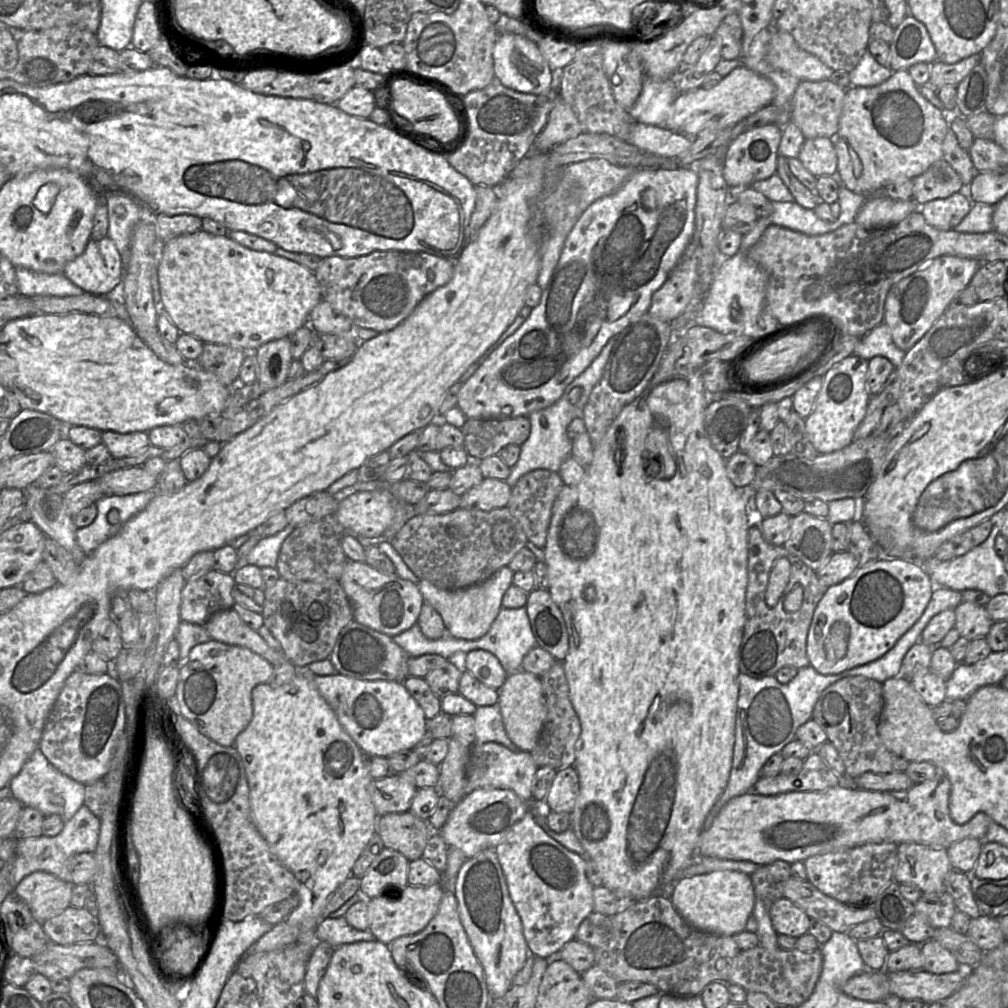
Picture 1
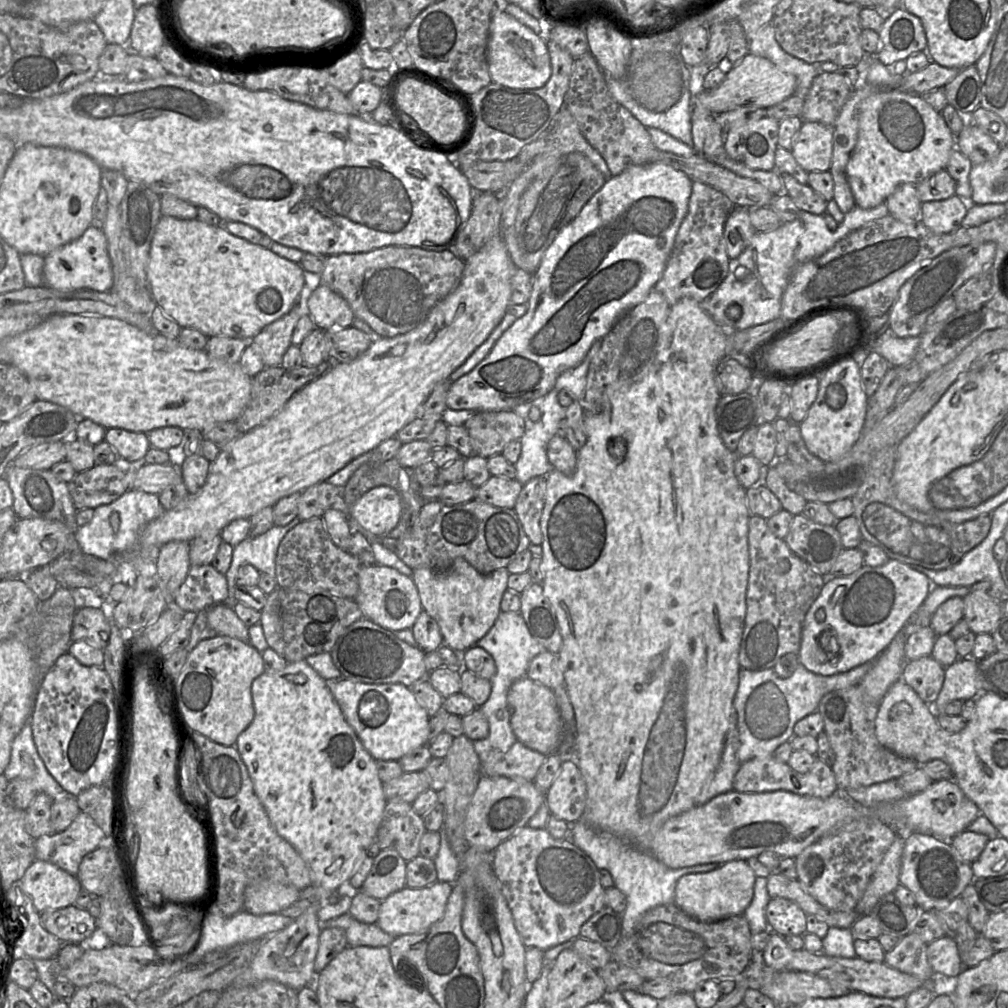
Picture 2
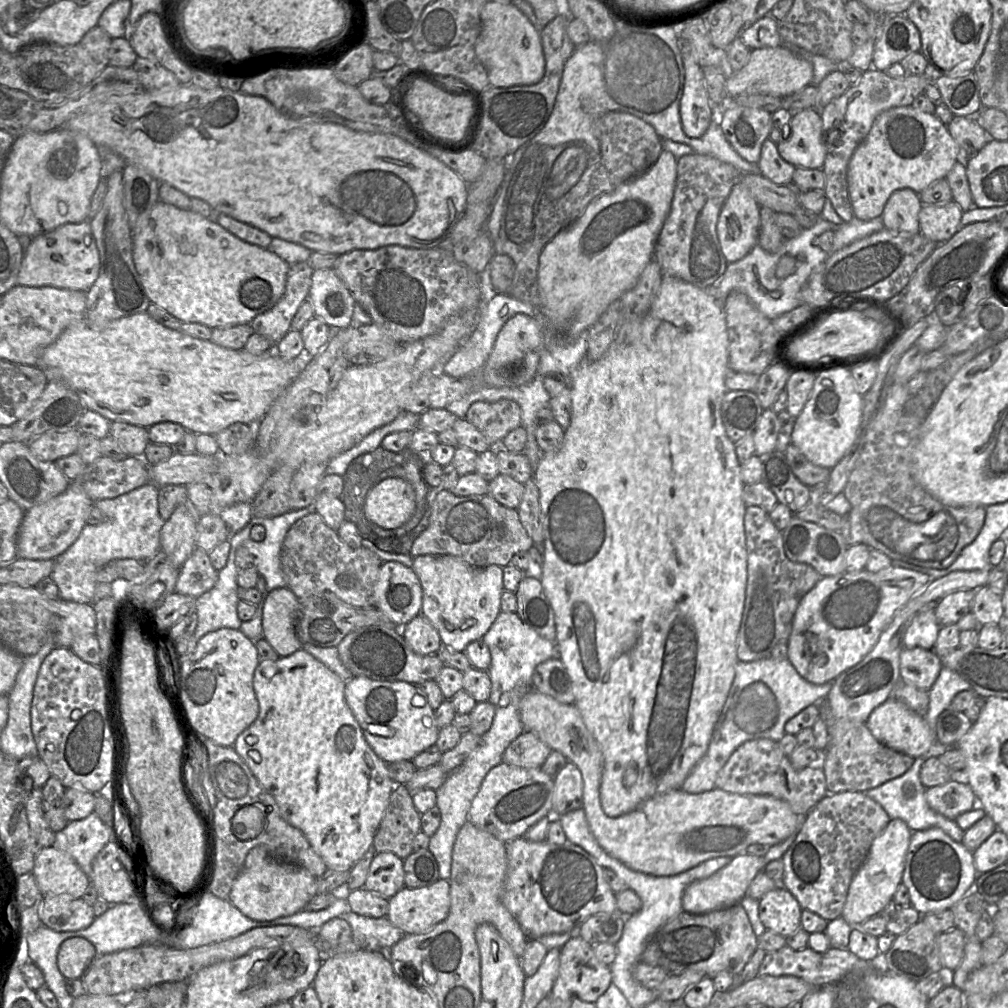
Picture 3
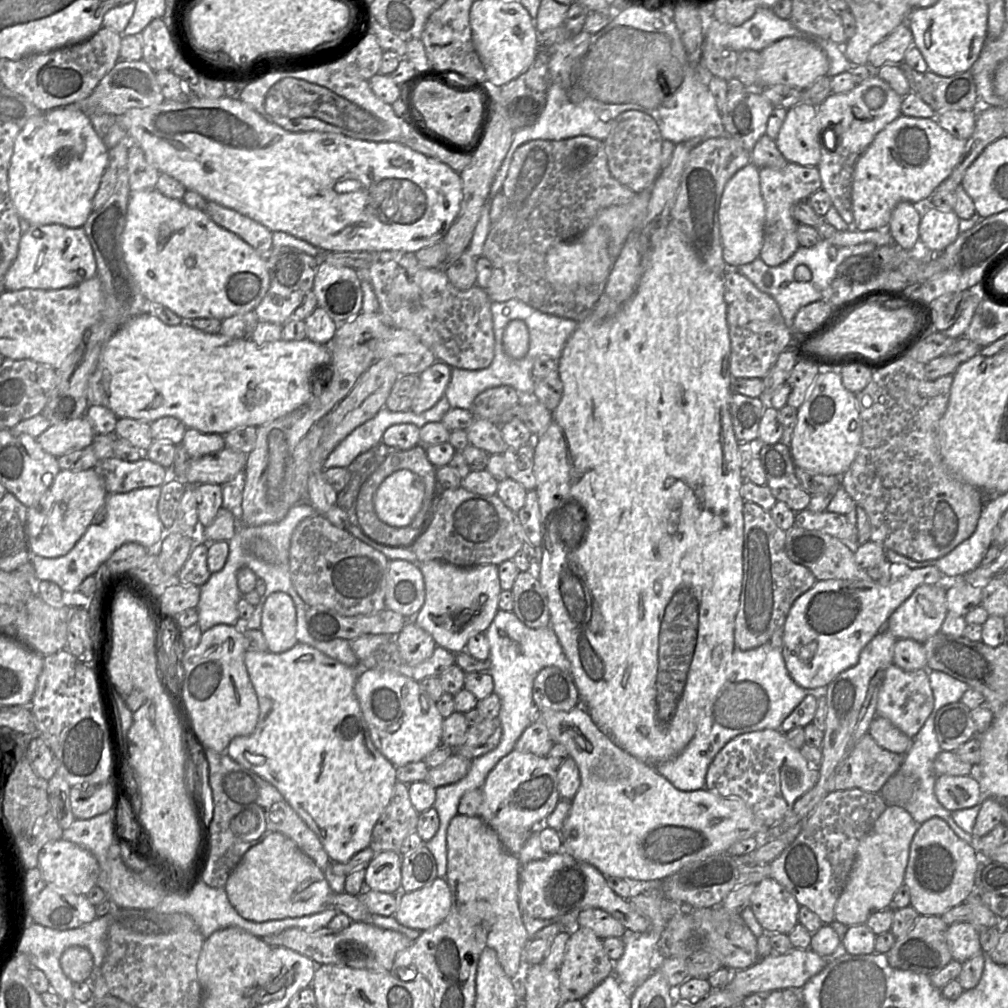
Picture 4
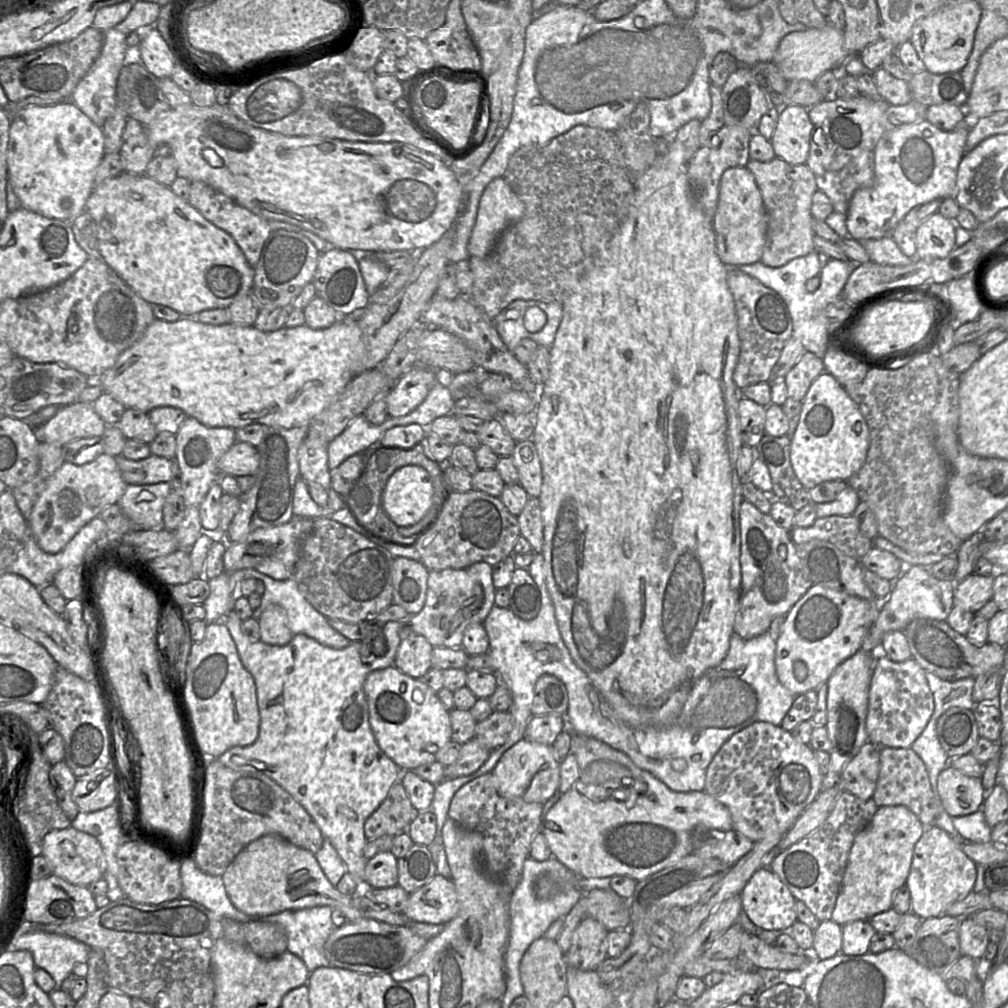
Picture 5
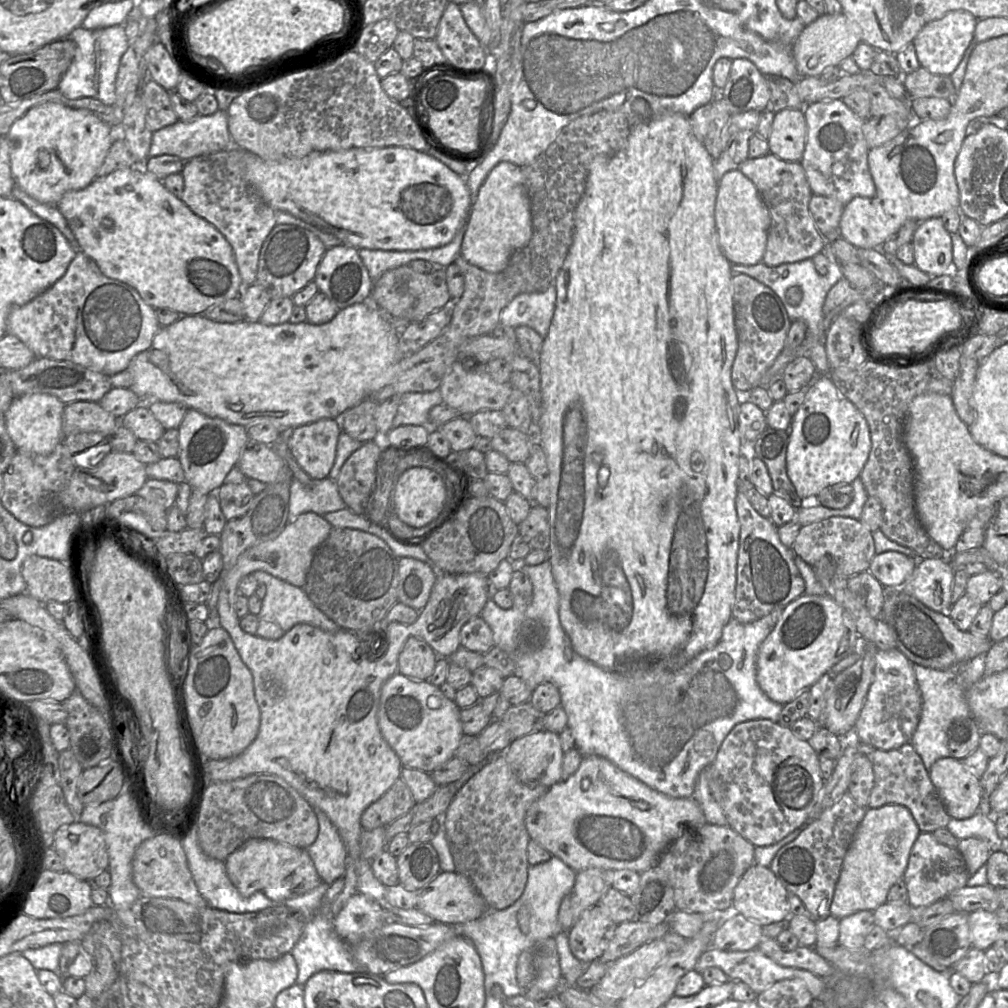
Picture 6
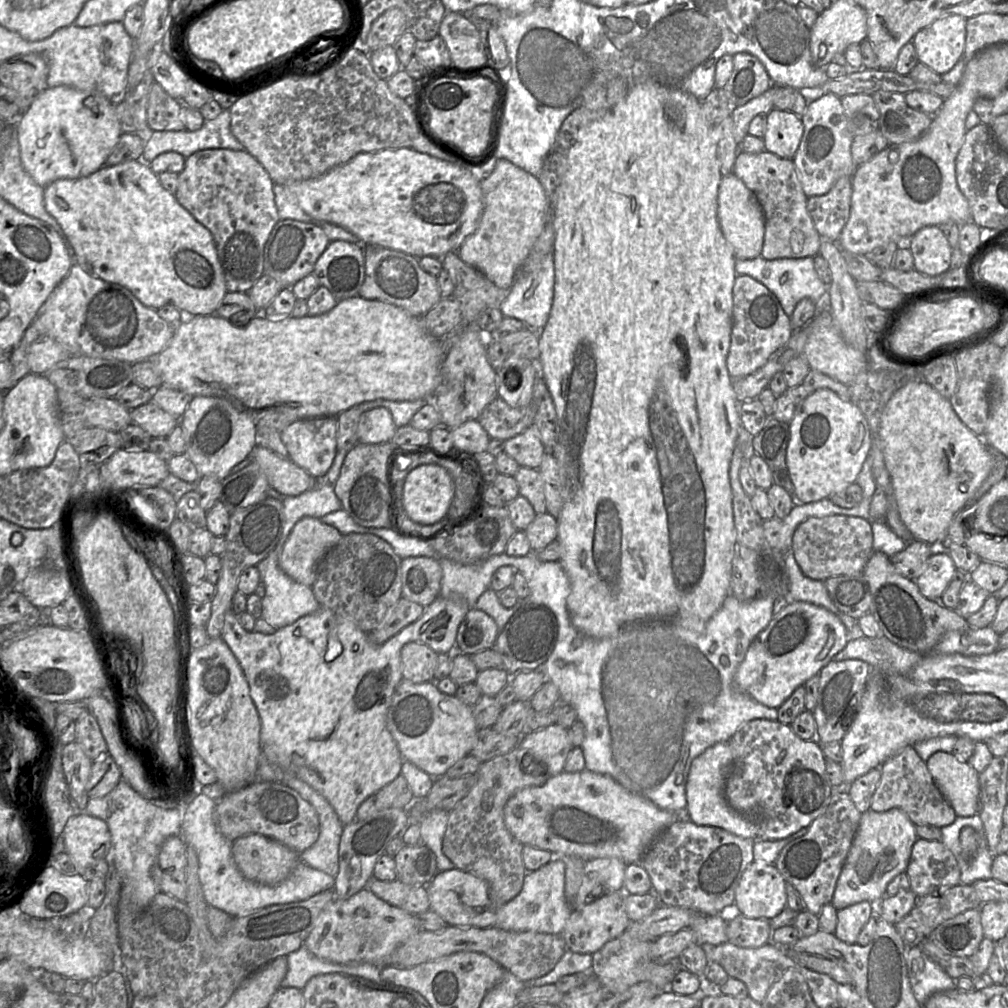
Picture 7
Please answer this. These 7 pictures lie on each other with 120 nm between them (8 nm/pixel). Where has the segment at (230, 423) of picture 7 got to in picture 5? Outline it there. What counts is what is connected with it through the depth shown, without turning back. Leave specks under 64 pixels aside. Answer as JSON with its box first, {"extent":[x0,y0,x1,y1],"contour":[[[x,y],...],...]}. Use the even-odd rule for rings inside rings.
{"extent":[175,416,236,508],"contour":[[[187,416],[175,436],[177,476],[181,478],[186,508],[199,506],[211,486],[219,480],[218,460],[236,442],[235,430],[229,427],[208,427],[196,418]]]}

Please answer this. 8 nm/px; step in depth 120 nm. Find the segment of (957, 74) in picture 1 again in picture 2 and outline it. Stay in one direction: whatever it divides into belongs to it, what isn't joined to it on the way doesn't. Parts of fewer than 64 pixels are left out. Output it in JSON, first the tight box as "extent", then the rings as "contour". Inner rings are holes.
{"extent":[896,62,960,95],"contour":[[[930,62],[924,69],[915,72],[915,73],[909,73],[907,72],[902,78],[902,89],[896,89],[896,90],[902,90],[907,93],[912,93],[916,95],[922,95],[925,92],[928,92],[930,90],[938,89],[938,88],[944,88],[944,86],[952,81],[955,76],[959,73],[960,70],[954,69],[954,68],[946,68],[941,65],[938,65],[935,62]]]}

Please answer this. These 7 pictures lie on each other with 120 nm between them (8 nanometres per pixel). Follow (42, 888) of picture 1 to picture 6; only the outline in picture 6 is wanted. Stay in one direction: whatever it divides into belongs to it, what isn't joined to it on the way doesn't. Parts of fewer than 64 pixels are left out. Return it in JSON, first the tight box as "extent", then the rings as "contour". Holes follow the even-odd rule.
{"extent":[53,821,108,880],"contour":[[[75,821],[59,827],[53,835],[53,848],[62,859],[65,871],[82,880],[88,880],[108,869],[108,853],[104,836],[99,828]]]}

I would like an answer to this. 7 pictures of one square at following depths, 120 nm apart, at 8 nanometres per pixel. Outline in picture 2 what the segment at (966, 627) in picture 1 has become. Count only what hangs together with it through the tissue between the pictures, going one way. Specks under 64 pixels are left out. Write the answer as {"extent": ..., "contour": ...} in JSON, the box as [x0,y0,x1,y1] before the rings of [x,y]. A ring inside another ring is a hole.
{"extent":[963,591,1004,634],"contour":[[[969,591],[963,598],[964,618],[974,634],[989,633],[996,629],[1004,615],[1002,601],[996,600],[981,591]]]}

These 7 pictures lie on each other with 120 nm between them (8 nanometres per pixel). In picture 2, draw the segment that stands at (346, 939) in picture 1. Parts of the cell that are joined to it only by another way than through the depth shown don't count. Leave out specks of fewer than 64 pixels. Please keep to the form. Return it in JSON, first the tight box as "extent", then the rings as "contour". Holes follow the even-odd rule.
{"extent":[323,913,395,947],"contour":[[[348,913],[329,920],[323,926],[344,930],[349,947],[388,947],[395,938],[383,931],[377,923],[360,922]]]}

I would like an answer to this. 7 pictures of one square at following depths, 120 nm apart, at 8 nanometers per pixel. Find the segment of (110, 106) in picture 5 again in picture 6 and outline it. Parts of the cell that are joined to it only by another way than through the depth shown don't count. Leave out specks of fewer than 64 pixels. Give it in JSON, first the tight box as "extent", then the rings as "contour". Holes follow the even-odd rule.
{"extent":[57,25,129,105],"contour":[[[124,25],[106,28],[75,28],[67,37],[76,44],[76,53],[72,63],[63,75],[57,90],[68,99],[91,97],[105,105],[112,105],[116,100],[116,77],[120,61],[129,47]]]}

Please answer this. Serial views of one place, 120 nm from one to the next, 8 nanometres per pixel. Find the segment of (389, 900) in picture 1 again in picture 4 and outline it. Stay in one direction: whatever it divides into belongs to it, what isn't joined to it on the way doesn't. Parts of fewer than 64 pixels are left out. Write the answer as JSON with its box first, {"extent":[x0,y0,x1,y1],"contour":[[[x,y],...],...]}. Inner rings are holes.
{"extent":[396,877,452,931],"contour":[[[437,877],[430,885],[412,892],[401,892],[396,920],[408,928],[425,931],[442,923],[449,915],[452,896],[445,878]]]}

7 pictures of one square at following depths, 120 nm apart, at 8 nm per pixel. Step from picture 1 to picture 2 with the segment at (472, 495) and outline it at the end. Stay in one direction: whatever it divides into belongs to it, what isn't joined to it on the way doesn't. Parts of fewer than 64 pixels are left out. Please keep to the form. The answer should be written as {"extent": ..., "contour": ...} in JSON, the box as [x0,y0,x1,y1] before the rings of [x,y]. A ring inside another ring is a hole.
{"extent":[475,475,523,508],"contour":[[[491,475],[487,482],[476,489],[475,499],[493,506],[513,508],[523,484],[516,478]]]}

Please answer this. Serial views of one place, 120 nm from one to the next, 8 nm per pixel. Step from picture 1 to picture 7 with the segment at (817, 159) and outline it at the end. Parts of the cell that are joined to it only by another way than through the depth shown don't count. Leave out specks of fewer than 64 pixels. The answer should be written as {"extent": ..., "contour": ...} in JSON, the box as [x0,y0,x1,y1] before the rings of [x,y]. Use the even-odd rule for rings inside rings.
{"extent":[763,108,804,159],"contour":[[[774,108],[767,114],[763,137],[765,150],[781,158],[793,159],[803,132],[804,126],[801,117],[791,111]]]}

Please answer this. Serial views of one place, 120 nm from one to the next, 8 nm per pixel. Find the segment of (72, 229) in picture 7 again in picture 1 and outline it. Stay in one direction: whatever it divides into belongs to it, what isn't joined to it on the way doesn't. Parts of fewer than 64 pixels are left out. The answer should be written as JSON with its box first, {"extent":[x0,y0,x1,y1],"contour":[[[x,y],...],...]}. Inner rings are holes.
{"extent":[157,230,322,353],"contour":[[[204,230],[180,236],[165,243],[157,273],[162,303],[161,310],[167,314],[168,318],[181,333],[192,335],[203,343],[222,344],[243,350],[247,353],[252,353],[261,345],[269,341],[290,337],[297,329],[305,324],[309,324],[310,312],[322,300],[321,287],[316,279],[315,273],[304,265],[280,257],[274,253],[251,250],[235,242],[228,236],[213,235]]]}

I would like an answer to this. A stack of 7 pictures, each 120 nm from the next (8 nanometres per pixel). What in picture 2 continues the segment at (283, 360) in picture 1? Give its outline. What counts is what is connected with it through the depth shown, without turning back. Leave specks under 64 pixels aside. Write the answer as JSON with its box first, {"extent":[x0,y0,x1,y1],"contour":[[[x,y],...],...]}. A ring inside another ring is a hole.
{"extent":[253,303,306,367],"contour":[[[297,303],[286,315],[264,327],[253,342],[260,347],[265,367],[278,367],[292,344],[292,334],[299,318],[306,312],[304,306]]]}

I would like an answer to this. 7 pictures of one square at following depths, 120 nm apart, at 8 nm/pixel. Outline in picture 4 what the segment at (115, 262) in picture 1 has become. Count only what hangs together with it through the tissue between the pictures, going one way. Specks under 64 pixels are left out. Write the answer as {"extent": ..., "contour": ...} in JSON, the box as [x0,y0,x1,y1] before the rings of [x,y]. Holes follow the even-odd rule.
{"extent":[4,225,96,291],"contour":[[[31,225],[21,235],[18,254],[4,276],[6,291],[67,288],[96,276],[96,260],[83,227]]]}

